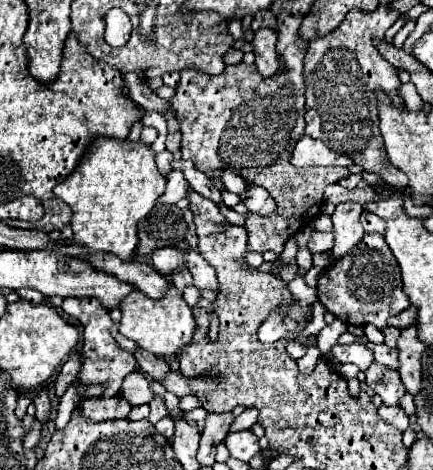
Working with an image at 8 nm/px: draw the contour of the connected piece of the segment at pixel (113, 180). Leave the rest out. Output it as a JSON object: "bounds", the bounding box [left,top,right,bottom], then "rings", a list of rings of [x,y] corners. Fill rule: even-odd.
{"bounds":[55,139,165,261],"rings":[[[99,139],[81,159],[77,171],[55,187],[55,195],[63,199],[73,215],[73,243],[85,249],[113,253],[123,261],[137,255],[137,225],[153,209],[165,191],[165,177],[155,165],[155,155],[145,143]]]}

